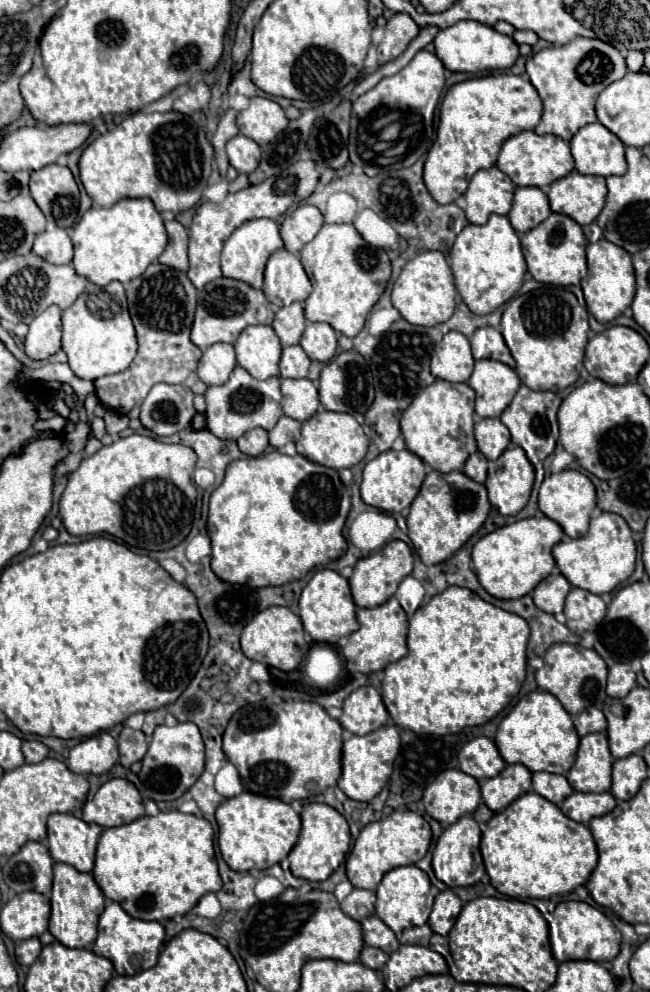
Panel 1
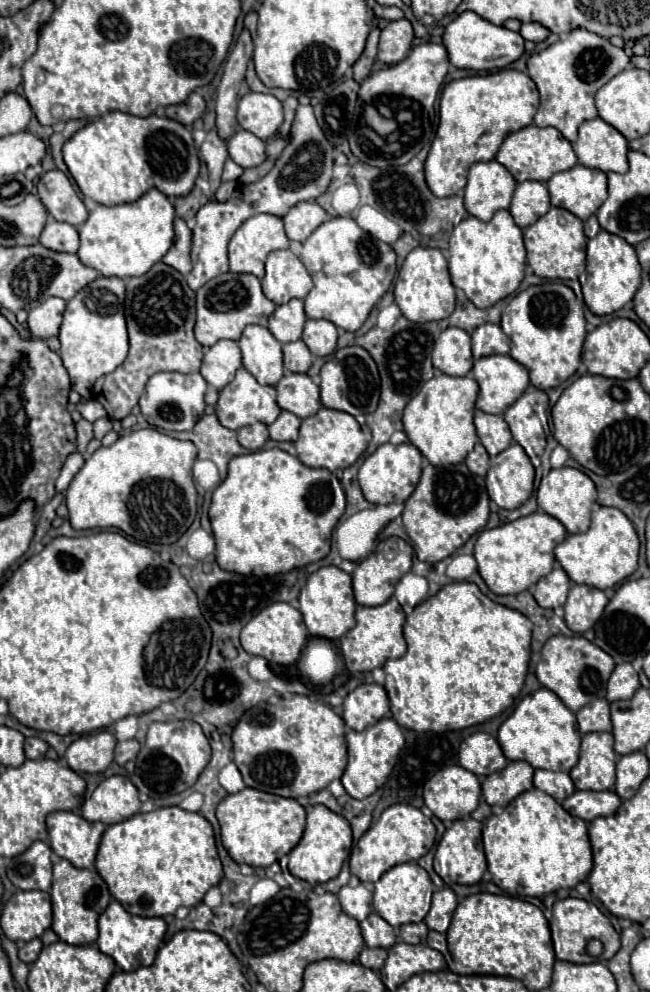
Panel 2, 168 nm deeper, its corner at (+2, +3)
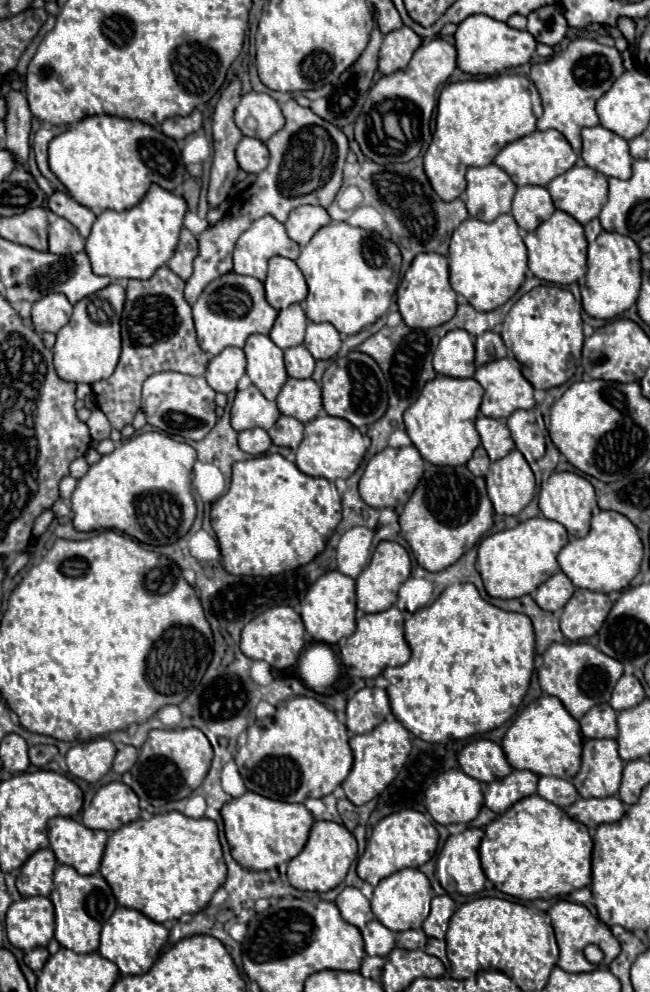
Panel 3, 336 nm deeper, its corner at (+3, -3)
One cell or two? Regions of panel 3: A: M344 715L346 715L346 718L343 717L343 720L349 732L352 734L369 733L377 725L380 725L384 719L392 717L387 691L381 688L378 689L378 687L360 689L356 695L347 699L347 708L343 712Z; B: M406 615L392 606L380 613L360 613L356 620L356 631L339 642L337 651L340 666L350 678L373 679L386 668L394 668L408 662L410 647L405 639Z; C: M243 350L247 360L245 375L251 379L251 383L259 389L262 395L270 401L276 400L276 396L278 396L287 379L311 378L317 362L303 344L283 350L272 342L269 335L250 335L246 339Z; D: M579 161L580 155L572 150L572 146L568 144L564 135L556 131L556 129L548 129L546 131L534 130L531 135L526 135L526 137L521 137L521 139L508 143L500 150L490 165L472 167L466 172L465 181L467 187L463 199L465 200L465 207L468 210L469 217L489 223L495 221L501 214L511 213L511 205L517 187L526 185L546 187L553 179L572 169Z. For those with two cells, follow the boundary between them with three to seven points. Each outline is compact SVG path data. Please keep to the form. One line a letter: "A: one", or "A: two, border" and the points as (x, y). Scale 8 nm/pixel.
A: one
B: one
C: two, border (283, 350), (284, 368), (288, 378)
D: two, border (493, 161), (505, 173), (517, 186)

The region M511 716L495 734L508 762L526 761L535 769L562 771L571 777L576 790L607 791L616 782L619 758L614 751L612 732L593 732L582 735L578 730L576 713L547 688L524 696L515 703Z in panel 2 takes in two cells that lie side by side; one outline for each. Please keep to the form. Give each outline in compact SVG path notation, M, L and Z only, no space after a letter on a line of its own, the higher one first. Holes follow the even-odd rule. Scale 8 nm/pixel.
M544 687L524 696L513 708L511 716L503 721L495 734L508 762L526 761L535 769L569 774L578 763L582 742L576 713L568 709L553 691Z
M612 732L582 735L578 763L569 772L576 790L599 792L613 789L618 758Z

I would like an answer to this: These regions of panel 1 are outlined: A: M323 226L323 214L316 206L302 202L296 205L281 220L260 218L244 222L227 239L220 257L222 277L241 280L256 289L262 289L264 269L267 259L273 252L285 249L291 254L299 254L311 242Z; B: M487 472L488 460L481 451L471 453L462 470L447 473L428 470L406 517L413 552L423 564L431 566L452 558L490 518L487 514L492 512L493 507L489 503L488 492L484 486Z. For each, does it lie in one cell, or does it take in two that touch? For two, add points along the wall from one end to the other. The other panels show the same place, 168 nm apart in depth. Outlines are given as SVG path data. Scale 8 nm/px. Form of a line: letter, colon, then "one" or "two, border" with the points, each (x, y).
A: two, border (279, 221), (279, 234), (284, 248)
B: two, border (461, 470), (473, 480), (483, 483)

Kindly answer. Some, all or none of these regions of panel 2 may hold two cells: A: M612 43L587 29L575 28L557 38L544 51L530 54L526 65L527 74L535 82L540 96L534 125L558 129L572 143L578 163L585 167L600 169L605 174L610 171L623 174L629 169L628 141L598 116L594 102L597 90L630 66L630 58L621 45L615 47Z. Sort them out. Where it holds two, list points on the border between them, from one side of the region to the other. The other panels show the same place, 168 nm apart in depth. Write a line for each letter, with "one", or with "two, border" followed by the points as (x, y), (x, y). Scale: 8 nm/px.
A: two, border (597, 116), (585, 120), (578, 127), (577, 137), (572, 144)

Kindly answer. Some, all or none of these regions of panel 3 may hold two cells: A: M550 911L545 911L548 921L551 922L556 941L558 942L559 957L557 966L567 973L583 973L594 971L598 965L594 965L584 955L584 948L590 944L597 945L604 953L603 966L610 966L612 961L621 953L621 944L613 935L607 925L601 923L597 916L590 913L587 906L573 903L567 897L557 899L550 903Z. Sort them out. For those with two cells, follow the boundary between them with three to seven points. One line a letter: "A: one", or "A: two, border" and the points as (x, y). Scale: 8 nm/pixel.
A: one

